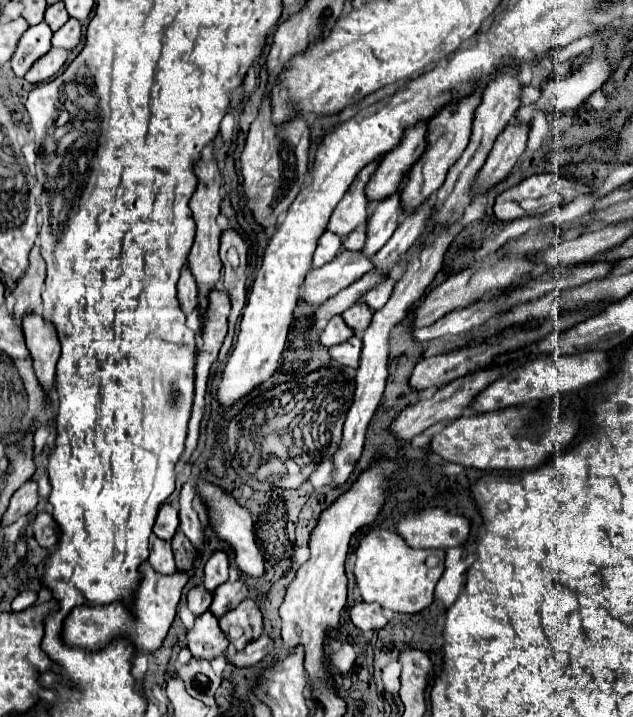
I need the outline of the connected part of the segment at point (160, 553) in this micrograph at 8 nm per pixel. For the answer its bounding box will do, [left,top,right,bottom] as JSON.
[149,535,177,575]

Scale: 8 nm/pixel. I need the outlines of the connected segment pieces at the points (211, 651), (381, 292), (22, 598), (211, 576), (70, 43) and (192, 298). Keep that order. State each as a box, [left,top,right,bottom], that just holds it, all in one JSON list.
[[187,611,229,661],[363,279,395,309],[11,591,37,611],[203,551,229,595],[53,17,81,51],[177,269,197,315]]

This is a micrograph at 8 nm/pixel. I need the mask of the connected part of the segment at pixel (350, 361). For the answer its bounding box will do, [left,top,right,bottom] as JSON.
[329,335,363,367]

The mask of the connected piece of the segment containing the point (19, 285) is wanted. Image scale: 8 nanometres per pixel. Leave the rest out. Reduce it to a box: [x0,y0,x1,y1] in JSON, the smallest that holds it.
[13,245,45,319]

